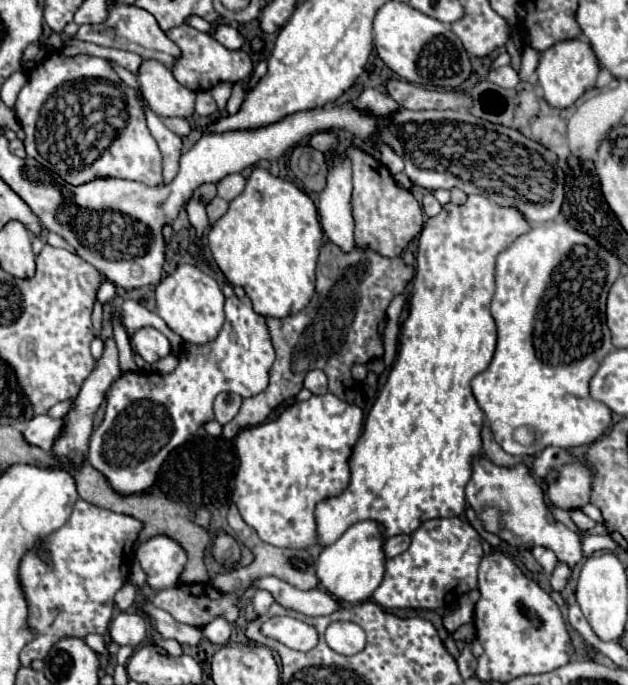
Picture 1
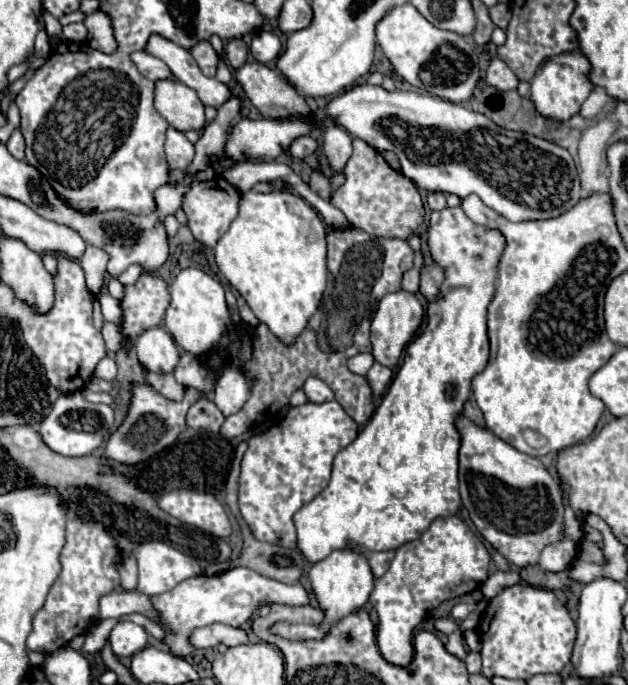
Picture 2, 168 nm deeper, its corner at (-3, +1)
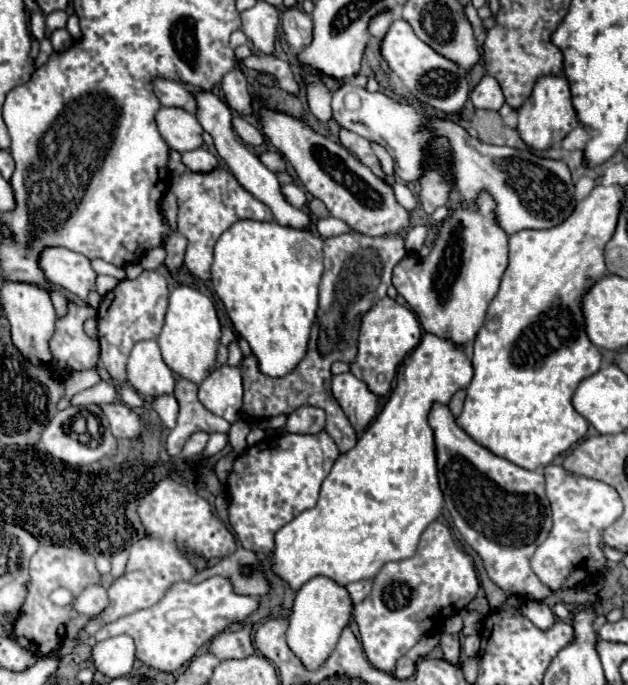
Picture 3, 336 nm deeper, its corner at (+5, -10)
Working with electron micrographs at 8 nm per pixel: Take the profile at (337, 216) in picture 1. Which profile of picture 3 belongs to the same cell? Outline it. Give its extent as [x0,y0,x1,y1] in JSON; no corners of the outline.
[306,71,332,123]

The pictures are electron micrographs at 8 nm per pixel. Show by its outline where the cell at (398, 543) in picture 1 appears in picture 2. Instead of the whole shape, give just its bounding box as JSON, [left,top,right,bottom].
[366,550,394,578]

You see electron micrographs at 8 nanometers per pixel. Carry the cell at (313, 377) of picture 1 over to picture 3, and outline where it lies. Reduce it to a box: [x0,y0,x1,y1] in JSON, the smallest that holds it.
[284,405,326,433]

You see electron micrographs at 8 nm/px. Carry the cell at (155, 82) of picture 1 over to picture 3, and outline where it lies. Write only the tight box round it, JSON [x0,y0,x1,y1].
[156,107,204,151]

